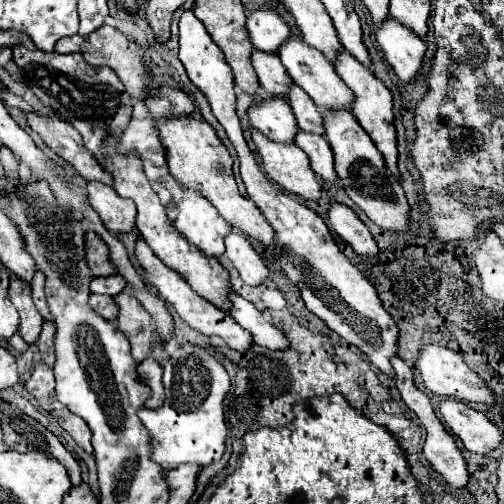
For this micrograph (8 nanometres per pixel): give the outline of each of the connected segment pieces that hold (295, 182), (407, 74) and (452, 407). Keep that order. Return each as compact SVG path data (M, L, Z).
M254 127L250 131L270 179L282 185L284 191L300 195L308 201L318 201L322 185L310 169L308 155L294 143L276 143Z
M388 17L376 31L376 41L384 53L386 63L396 71L402 81L412 81L422 67L426 43L406 29L396 19Z
M442 399L440 413L444 425L462 439L464 447L472 453L486 455L496 445L500 445L500 431L492 425L492 421L474 407L458 401L458 399Z

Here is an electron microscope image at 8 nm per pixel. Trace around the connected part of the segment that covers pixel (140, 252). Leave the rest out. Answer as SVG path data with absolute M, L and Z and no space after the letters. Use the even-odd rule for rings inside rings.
M142 239L136 243L136 259L142 263L142 267L144 267L144 271L146 271L146 279L158 289L160 297L162 297L166 303L170 303L170 305L176 309L176 313L178 313L192 329L200 331L200 333L206 335L206 337L220 337L230 349L236 349L236 351L246 351L246 349L252 345L252 337L250 337L248 331L244 331L228 313L220 311L218 307L214 307L212 303L208 303L206 299L202 299L200 295L192 293L192 289L186 285L186 281L180 279L180 275L178 275L176 271L170 271L170 269L152 253L152 249L150 249Z

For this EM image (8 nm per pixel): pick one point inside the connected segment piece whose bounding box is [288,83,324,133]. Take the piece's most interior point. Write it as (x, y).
(308, 117)

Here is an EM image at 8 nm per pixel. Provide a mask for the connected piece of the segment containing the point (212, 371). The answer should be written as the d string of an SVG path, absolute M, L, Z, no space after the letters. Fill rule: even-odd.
M182 345L176 351L172 351L168 363L164 365L164 389L166 399L164 405L154 411L140 411L138 417L144 423L144 427L150 433L150 447L152 447L152 461L158 463L162 469L176 469L184 463L196 463L200 467L210 465L212 461L218 461L224 453L224 441L226 441L226 425L224 425L224 409L222 399L230 391L230 377L226 369L220 365L220 361L208 353L208 349L198 345Z

